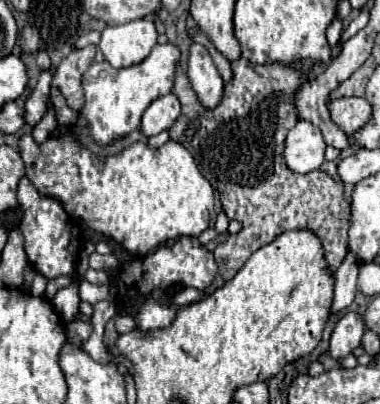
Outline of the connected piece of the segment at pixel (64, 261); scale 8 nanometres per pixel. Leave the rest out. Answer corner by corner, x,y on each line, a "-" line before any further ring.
27,177
19,181
17,201
23,211
19,229
23,233
25,253
31,267
39,271
41,275
45,275
47,279
55,279
59,275
71,275
75,269
75,259
77,259
77,229
71,223
69,215
65,213
63,205
53,197
39,195
39,191
31,185

